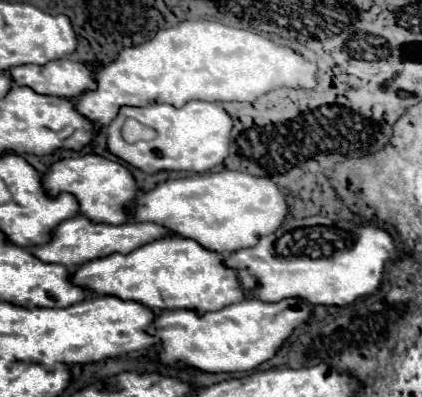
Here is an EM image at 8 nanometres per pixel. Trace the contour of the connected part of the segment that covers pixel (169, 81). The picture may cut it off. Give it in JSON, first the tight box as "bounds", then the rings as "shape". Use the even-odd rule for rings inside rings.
{"bounds":[75,20,317,126],"shape":[[[185,20],[181,22],[179,26],[175,28],[167,28],[167,30],[159,30],[155,34],[155,38],[143,42],[141,46],[137,48],[123,48],[119,52],[119,56],[107,64],[107,66],[101,66],[95,74],[93,74],[93,80],[97,82],[97,88],[95,90],[87,90],[83,92],[81,96],[75,98],[75,108],[81,116],[85,116],[91,124],[95,126],[107,126],[115,116],[117,116],[117,110],[121,106],[149,106],[149,104],[155,104],[155,102],[167,102],[167,104],[173,104],[173,106],[183,106],[185,102],[189,100],[205,100],[205,102],[249,102],[249,100],[255,100],[259,98],[261,94],[273,90],[275,86],[303,86],[303,88],[313,88],[317,82],[315,82],[315,66],[311,62],[307,62],[303,56],[295,54],[293,50],[289,48],[283,48],[283,46],[277,46],[273,44],[271,40],[259,36],[259,34],[253,34],[249,30],[239,30],[239,28],[231,28],[231,26],[225,26],[225,24],[219,24],[219,22],[211,22],[211,20]]]}

